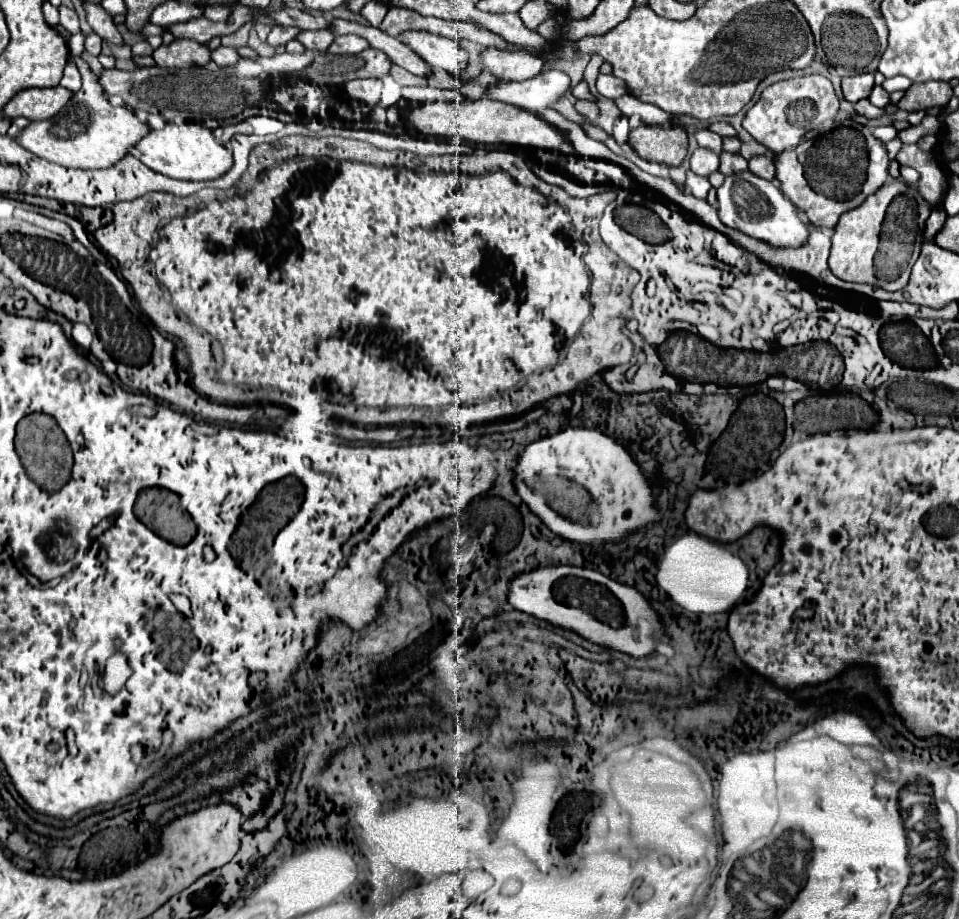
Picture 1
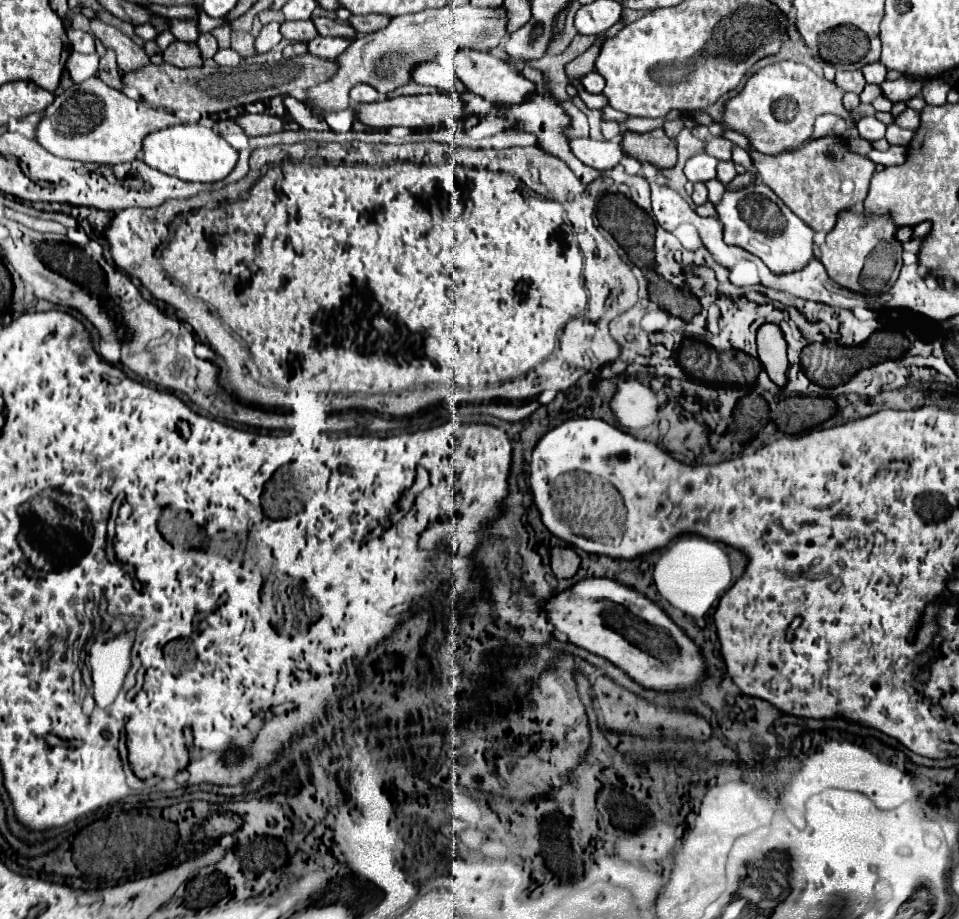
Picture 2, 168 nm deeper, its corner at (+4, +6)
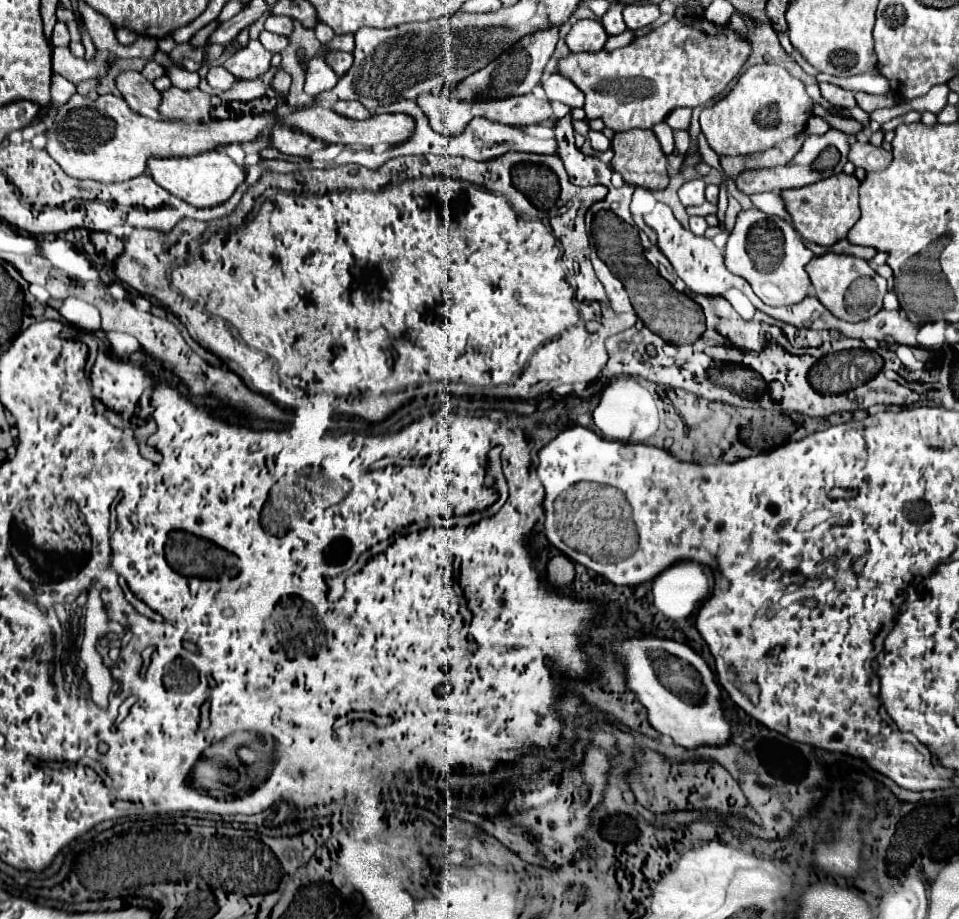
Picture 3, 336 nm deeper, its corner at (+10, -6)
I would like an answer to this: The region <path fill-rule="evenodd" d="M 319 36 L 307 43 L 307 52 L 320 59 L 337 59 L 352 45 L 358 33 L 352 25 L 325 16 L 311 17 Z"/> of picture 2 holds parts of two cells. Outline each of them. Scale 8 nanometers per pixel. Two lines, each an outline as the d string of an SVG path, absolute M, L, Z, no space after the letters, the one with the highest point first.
M325 16L311 17L314 26L319 36L343 36L349 39L355 39L358 33L352 25L349 25L345 21L340 21L340 19L327 18Z
M316 36L307 43L307 52L313 56L318 56L320 59L337 59L344 51L347 51L352 42L353 39L343 36Z

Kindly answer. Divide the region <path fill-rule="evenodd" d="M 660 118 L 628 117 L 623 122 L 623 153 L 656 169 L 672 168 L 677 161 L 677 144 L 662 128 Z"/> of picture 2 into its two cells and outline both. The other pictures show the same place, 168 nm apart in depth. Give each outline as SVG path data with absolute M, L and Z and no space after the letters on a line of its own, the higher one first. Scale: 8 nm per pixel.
M628 117L623 122L624 130L633 131L633 132L640 132L641 134L644 132L650 132L655 130L656 128L662 127L662 121L660 118L650 119L650 118L643 118L643 117Z
M662 127L642 134L640 132L623 130L621 145L624 154L629 154L629 156L639 160L641 163L654 165L659 170L672 168L677 161L676 141L669 138Z

